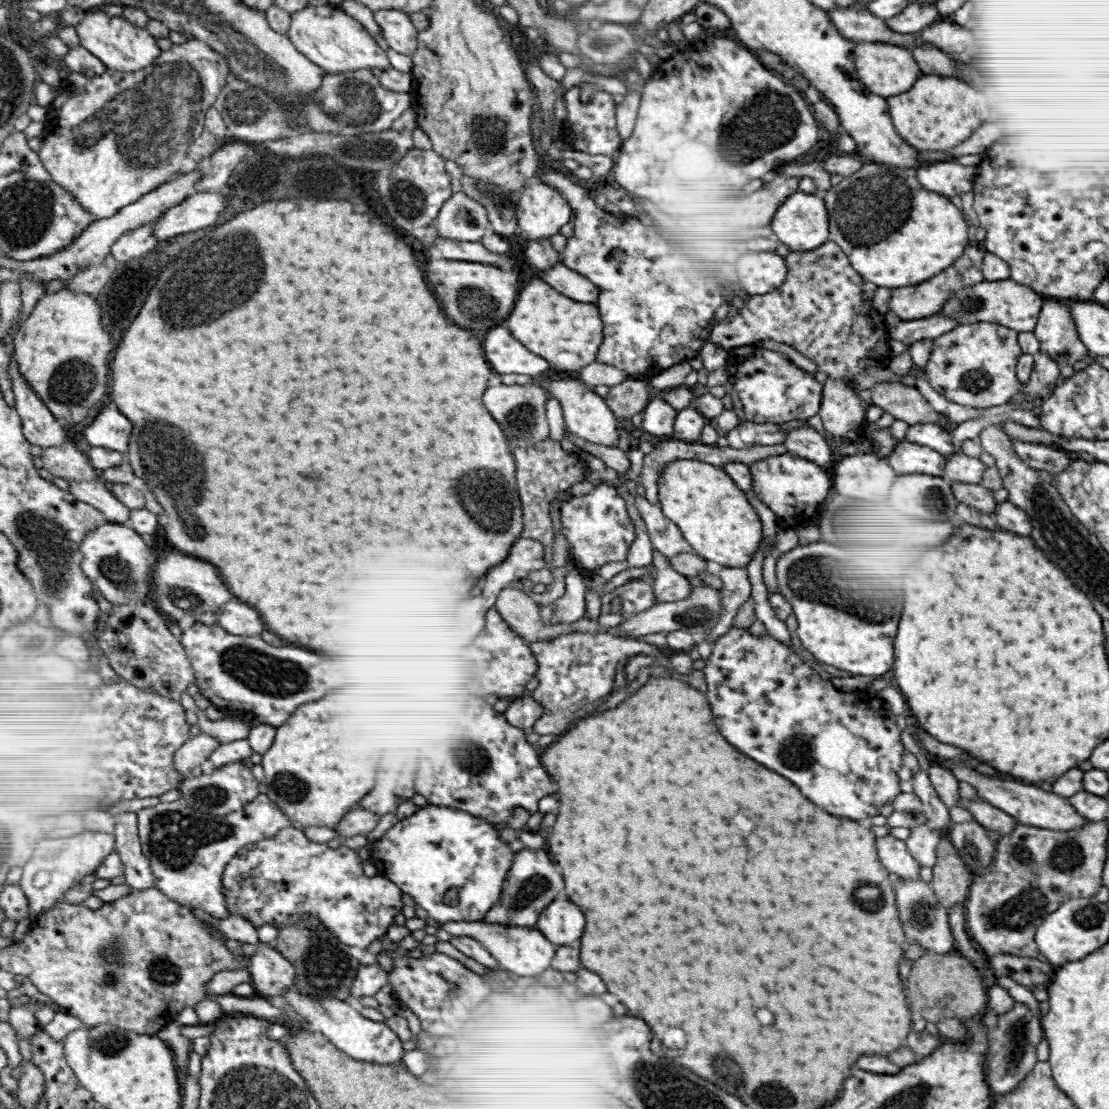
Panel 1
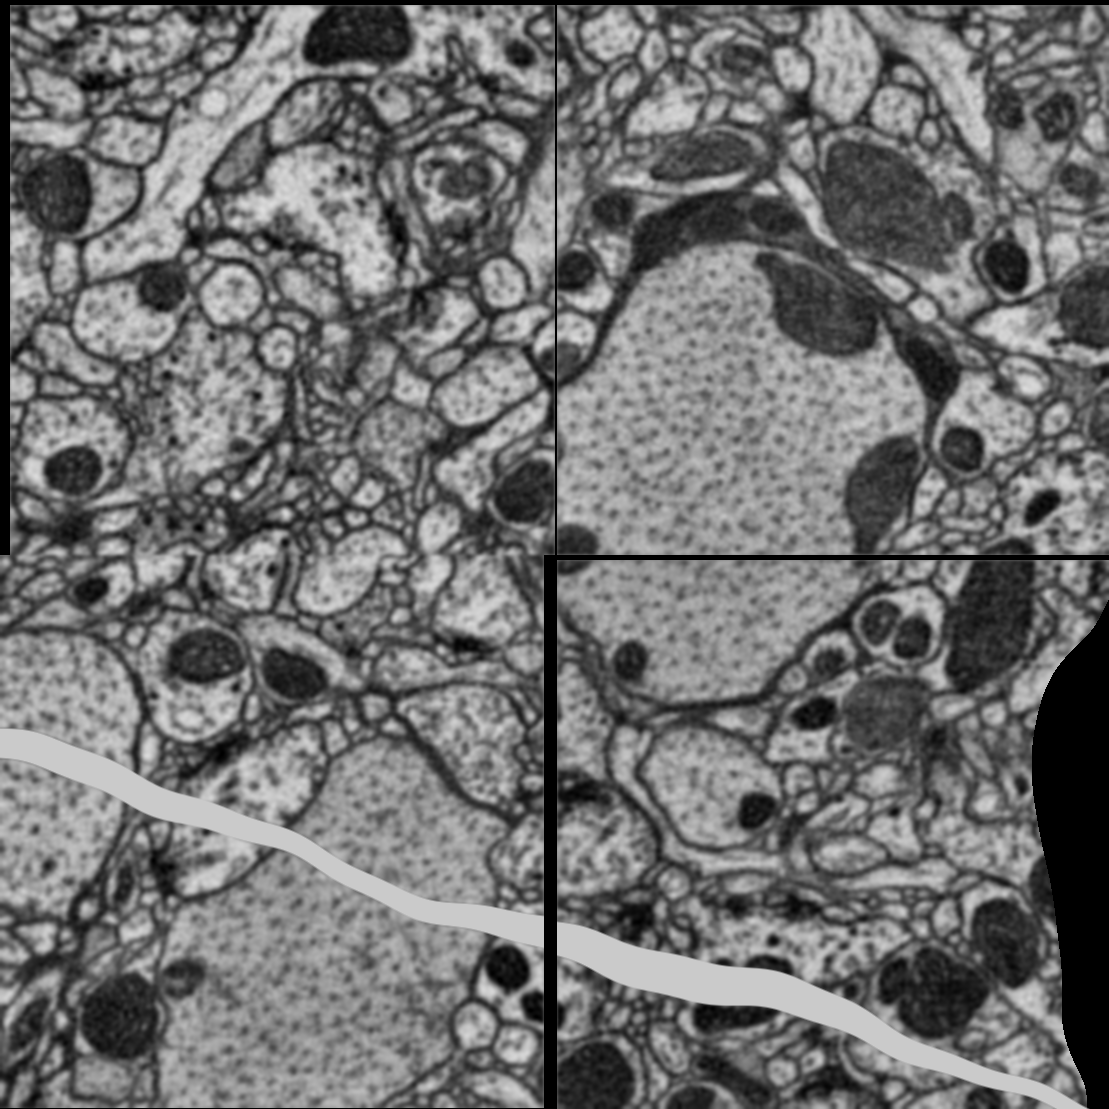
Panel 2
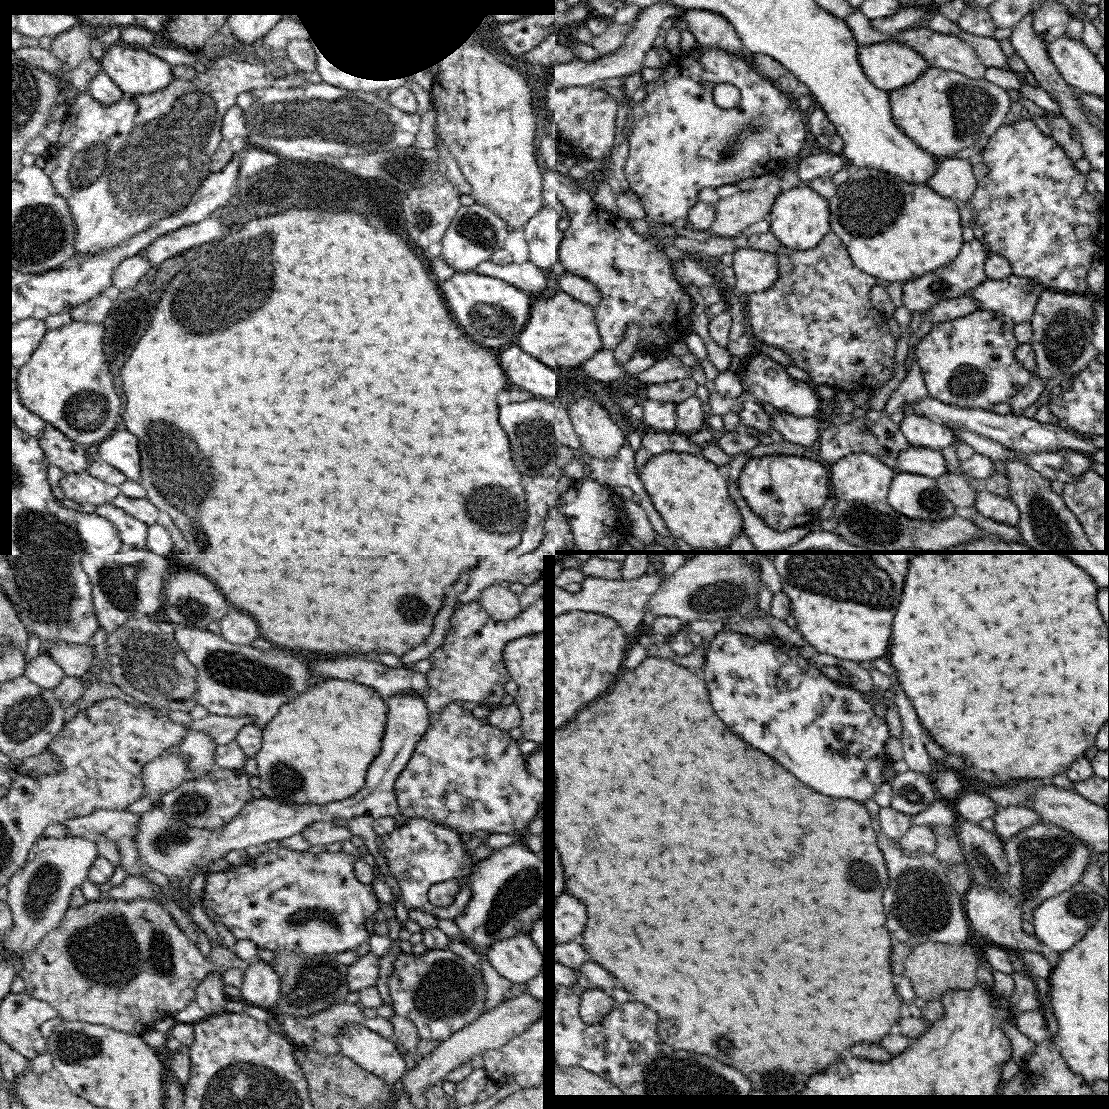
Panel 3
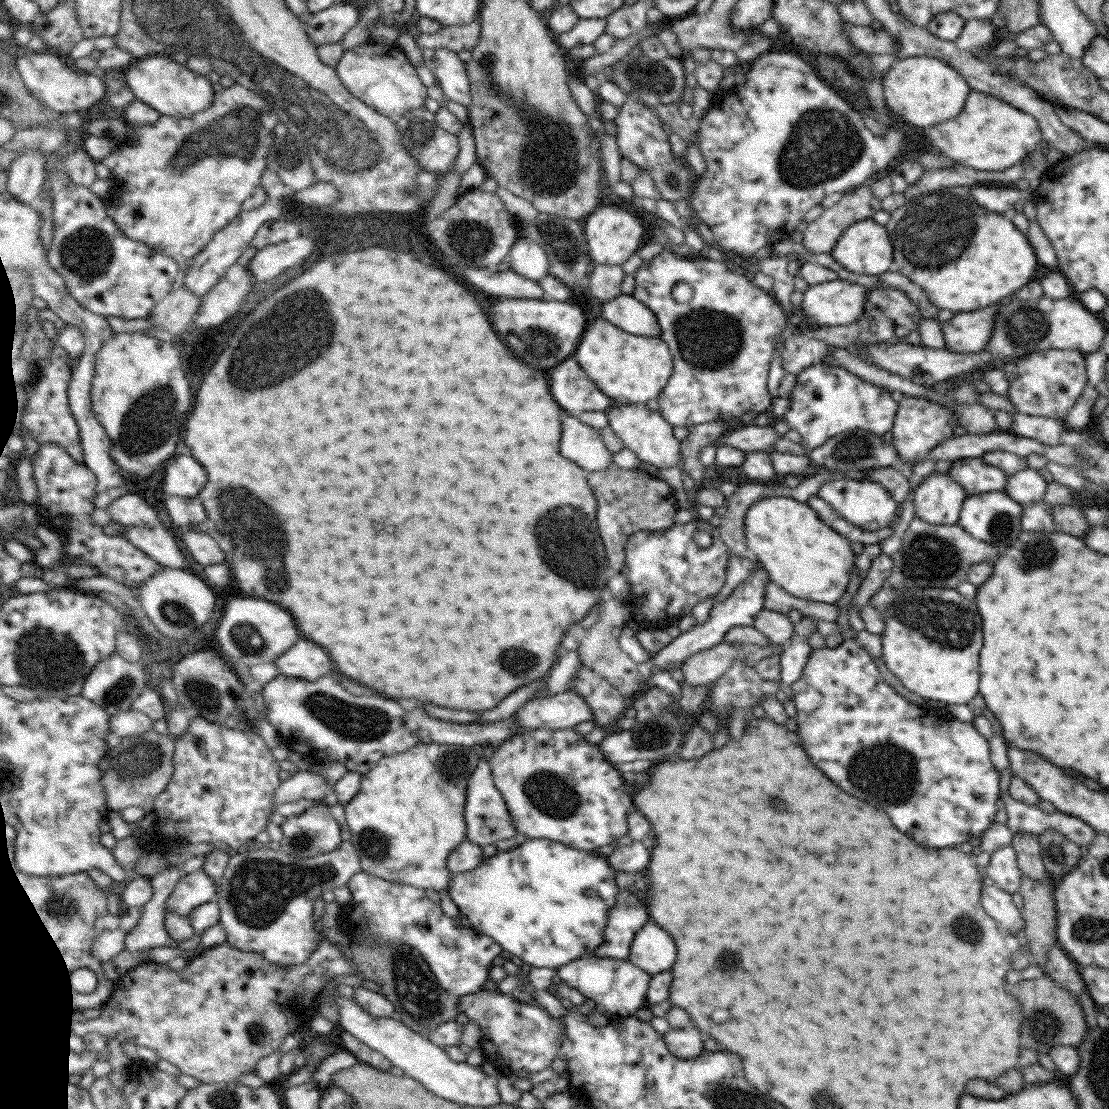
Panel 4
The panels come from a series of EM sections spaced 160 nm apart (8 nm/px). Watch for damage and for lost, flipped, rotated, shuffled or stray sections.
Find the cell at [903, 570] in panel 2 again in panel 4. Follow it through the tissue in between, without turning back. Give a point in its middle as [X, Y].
[159, 543]

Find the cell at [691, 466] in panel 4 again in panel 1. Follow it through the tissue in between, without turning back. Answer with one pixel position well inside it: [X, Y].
[629, 398]

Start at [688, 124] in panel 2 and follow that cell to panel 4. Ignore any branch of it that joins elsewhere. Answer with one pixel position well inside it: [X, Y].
[378, 74]

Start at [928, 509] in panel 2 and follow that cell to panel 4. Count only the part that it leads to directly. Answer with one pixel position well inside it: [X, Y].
[184, 477]

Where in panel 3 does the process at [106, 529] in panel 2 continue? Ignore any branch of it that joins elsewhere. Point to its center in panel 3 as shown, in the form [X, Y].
[921, 432]

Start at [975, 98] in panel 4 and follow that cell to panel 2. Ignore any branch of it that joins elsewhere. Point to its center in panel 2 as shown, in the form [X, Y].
[75, 196]

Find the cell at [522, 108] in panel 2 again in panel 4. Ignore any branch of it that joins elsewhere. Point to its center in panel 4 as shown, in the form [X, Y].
[713, 31]

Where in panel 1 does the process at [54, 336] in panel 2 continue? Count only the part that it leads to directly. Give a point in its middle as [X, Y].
[923, 301]

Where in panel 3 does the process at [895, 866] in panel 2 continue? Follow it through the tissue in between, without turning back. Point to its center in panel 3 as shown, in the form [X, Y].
[116, 825]

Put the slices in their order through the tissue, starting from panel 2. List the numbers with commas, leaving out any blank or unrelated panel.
2, 3, 1, 4

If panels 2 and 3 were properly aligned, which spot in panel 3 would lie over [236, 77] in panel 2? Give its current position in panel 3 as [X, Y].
[791, 7]

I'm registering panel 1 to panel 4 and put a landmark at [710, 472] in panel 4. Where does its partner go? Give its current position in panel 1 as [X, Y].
[635, 437]

